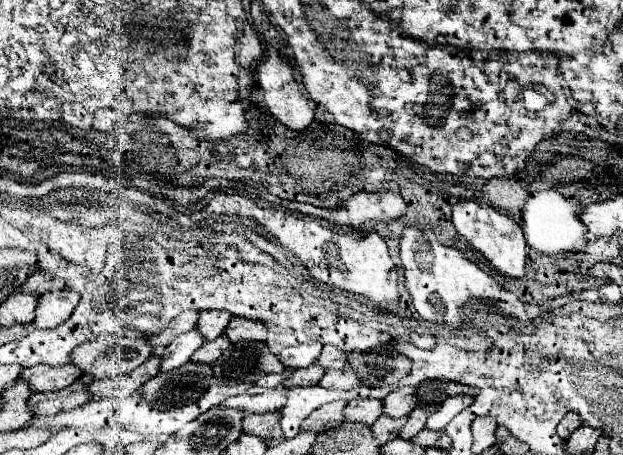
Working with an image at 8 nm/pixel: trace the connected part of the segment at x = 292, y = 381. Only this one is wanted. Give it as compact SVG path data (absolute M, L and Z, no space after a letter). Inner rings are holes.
M313 363L307 369L295 369L281 385L287 387L287 389L291 389L291 387L311 387L311 385L319 383L323 373L325 373L325 369L321 365L317 365L317 363Z

